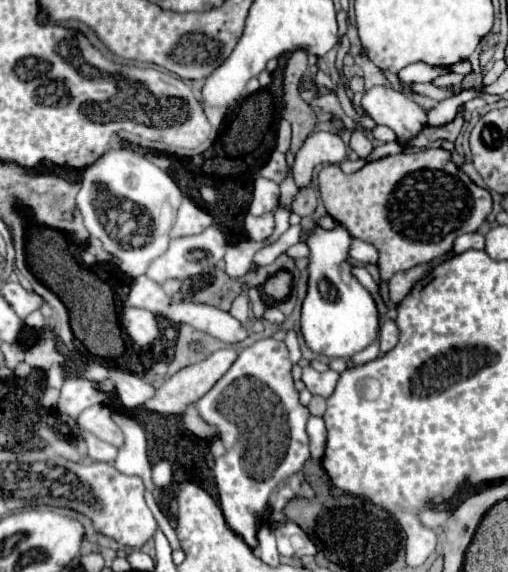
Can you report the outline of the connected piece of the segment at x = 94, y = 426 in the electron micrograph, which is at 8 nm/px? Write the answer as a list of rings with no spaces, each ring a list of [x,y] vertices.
[[[94,405],[94,407],[86,409],[78,417],[78,425],[82,425],[90,433],[94,433],[98,439],[102,439],[102,441],[106,441],[118,449],[124,447],[122,429],[110,419],[110,409],[104,405]]]

